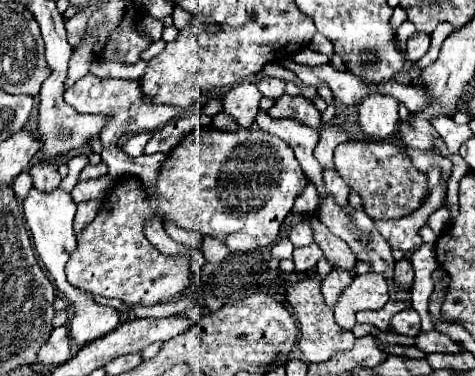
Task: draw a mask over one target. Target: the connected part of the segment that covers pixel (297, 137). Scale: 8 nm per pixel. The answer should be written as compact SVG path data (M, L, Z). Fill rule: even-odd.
M262 109L256 115L256 125L262 131L280 137L282 141L286 141L292 147L294 157L298 159L302 171L318 187L318 195L324 197L326 193L324 193L324 187L322 187L322 167L312 155L312 151L314 151L314 147L316 147L316 143L320 139L320 133L316 129L312 129L312 127L300 125L296 121L290 121L290 119L272 119Z

